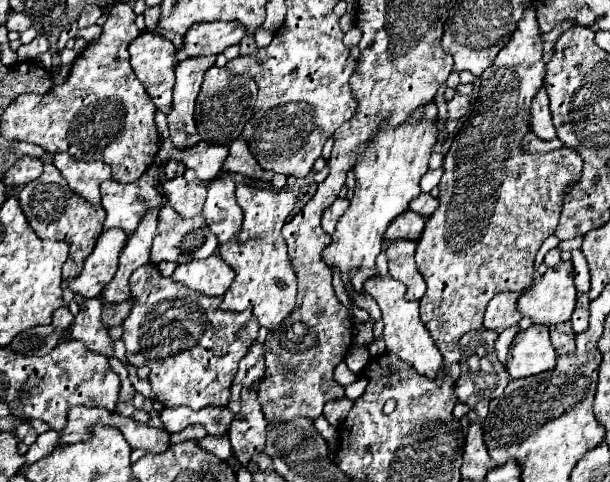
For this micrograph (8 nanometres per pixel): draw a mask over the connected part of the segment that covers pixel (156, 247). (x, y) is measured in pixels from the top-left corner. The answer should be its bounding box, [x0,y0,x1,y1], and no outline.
[150,205,218,263]

